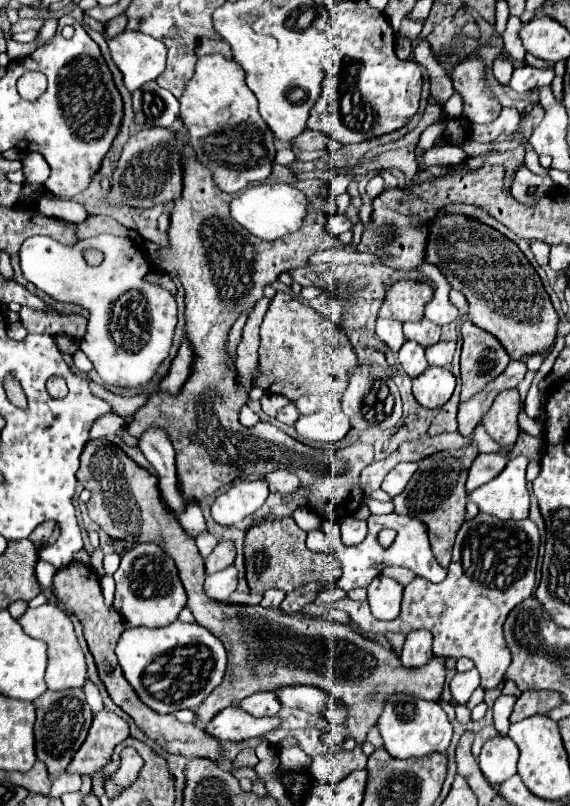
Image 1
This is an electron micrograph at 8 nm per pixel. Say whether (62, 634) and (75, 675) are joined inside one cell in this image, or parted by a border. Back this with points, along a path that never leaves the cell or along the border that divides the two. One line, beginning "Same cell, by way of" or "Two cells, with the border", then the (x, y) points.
Same cell, by way of (72, 654)

